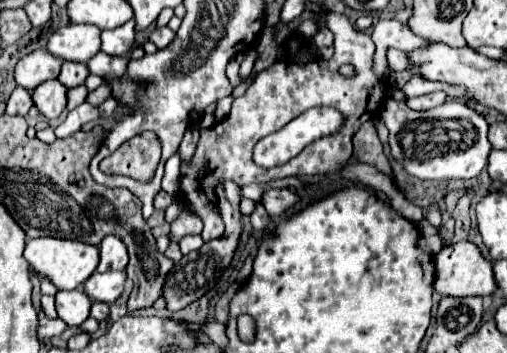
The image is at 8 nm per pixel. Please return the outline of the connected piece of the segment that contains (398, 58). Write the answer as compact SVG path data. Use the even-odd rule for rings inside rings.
M391 48L391 50L387 52L387 62L389 62L389 68L391 68L393 72L399 72L399 70L405 70L405 68L411 66L411 62L409 62L407 56L405 56L405 52L395 50L395 48Z

